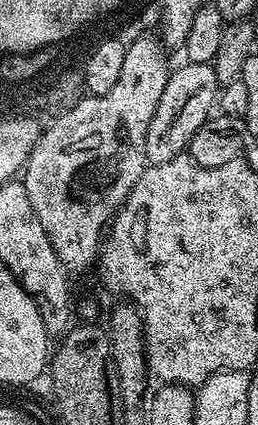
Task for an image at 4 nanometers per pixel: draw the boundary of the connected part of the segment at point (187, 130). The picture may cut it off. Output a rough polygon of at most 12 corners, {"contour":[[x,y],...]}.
{"contour":[[214,64],[170,70],[147,132],[160,165],[186,150],[212,116]]}

